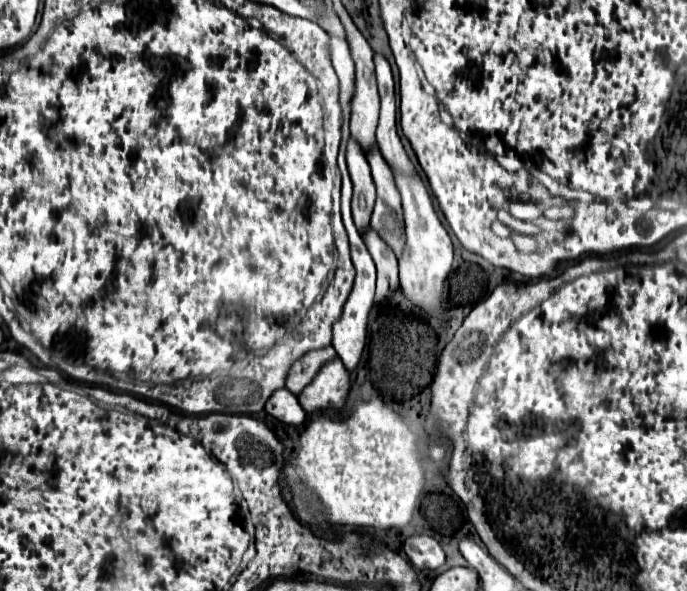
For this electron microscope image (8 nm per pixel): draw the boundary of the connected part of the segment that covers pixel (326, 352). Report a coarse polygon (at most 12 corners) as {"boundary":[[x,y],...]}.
{"boundary":[[332,346],[304,354],[290,368],[286,388],[300,394],[336,358]]}

